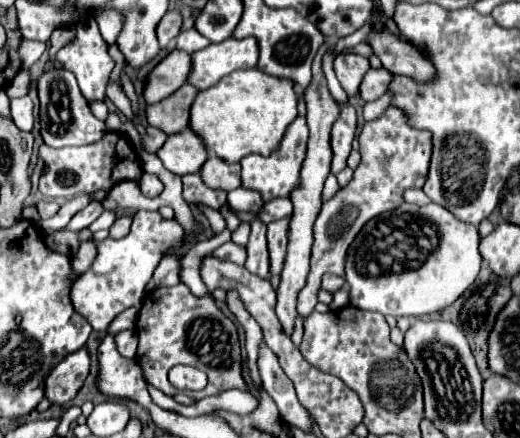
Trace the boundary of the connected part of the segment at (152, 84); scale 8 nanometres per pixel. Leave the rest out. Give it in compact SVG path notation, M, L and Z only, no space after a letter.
M183 50L169 52L149 74L143 86L143 98L147 104L161 102L181 88L191 70L191 56Z

